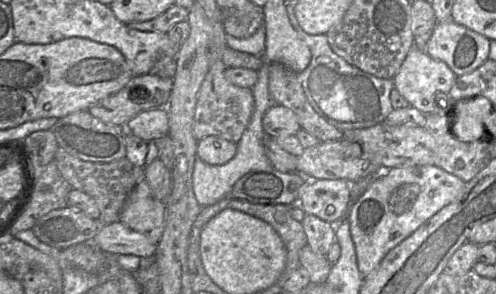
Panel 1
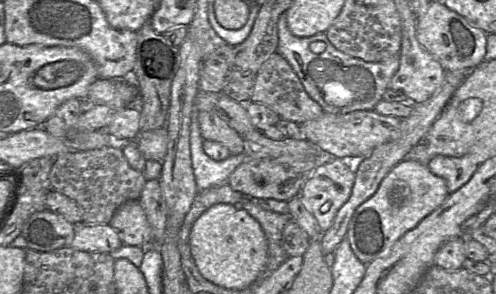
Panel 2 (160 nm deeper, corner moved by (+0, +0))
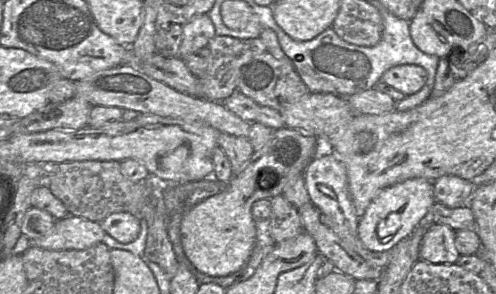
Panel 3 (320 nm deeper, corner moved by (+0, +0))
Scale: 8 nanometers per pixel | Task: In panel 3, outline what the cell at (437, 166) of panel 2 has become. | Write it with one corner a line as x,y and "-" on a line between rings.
443,175
433,181
436,201
449,208
469,205
475,183
455,175

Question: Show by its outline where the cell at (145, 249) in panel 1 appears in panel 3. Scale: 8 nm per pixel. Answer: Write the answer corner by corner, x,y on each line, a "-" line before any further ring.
68,215
56,220
50,233
31,245
47,250
83,250
102,242
105,234
100,222

